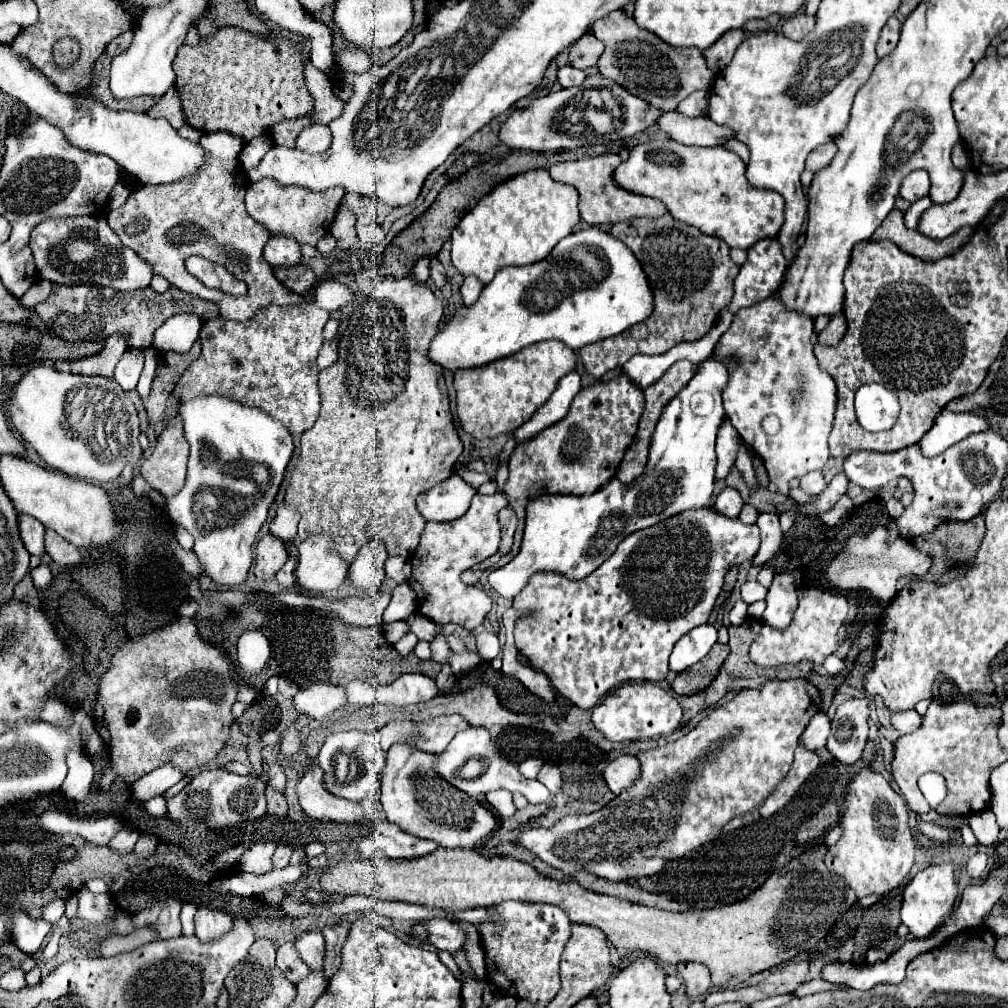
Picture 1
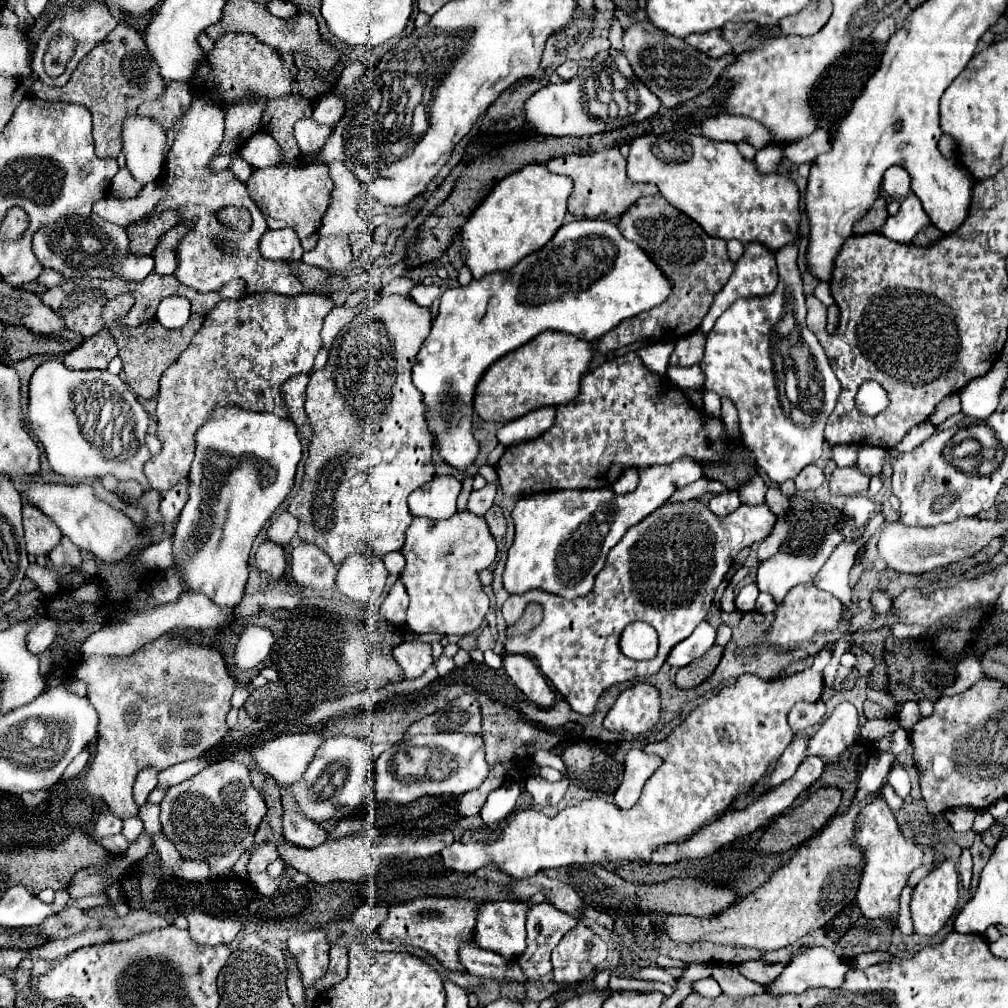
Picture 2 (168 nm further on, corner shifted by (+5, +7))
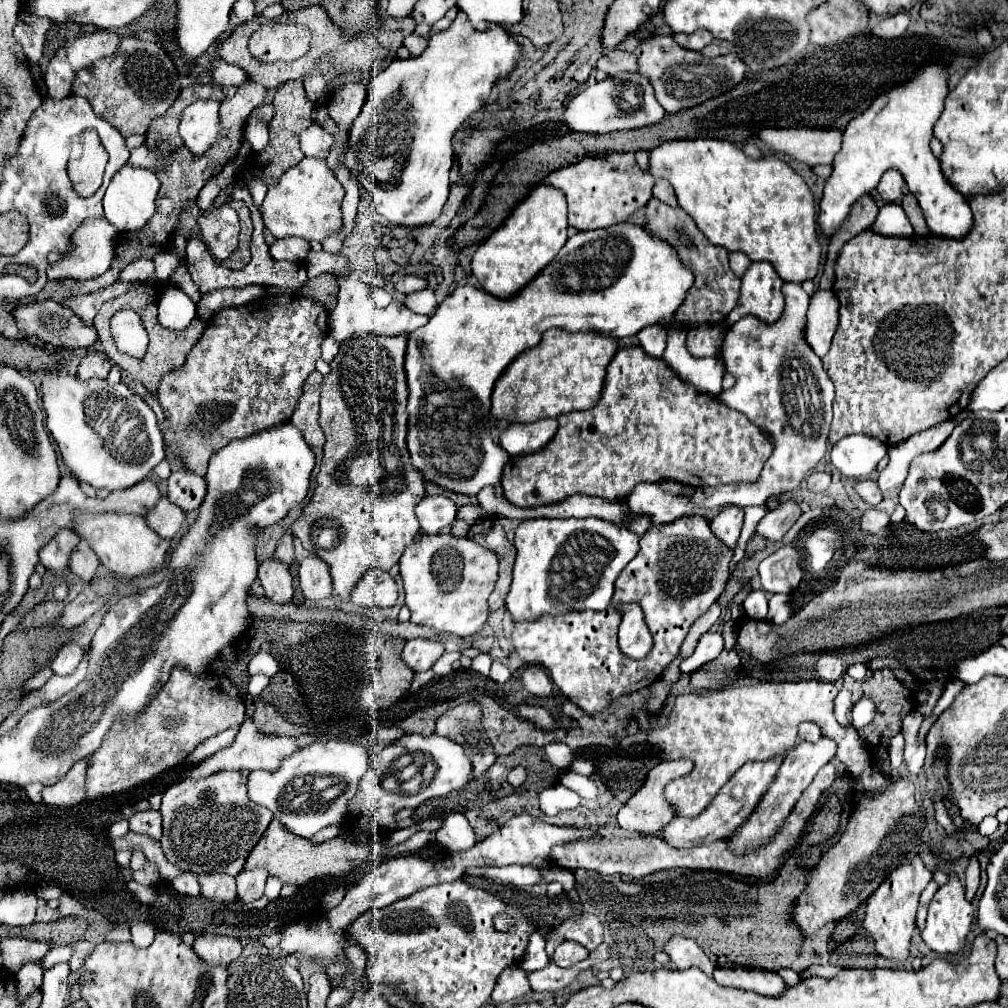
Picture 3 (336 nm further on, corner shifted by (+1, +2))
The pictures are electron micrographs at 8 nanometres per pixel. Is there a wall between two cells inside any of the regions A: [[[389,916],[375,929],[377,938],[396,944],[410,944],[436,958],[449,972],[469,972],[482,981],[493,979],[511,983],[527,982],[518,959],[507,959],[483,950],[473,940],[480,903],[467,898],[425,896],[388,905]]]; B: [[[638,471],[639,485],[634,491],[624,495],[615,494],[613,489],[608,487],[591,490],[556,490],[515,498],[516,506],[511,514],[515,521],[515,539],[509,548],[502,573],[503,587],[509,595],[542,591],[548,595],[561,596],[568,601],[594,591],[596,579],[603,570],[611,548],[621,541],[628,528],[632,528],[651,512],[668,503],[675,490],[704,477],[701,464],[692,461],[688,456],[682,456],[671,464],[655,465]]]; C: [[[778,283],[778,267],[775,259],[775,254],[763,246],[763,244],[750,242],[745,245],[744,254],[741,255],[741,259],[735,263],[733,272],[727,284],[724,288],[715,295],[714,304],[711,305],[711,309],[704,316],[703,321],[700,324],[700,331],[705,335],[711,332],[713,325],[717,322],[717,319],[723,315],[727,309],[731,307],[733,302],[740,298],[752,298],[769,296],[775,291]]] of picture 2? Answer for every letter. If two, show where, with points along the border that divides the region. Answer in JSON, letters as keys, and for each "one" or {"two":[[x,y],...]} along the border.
{"A":{"two":[[475,945],[471,942],[465,942],[458,951],[459,960],[468,971]]},"B":"one","C":"one"}

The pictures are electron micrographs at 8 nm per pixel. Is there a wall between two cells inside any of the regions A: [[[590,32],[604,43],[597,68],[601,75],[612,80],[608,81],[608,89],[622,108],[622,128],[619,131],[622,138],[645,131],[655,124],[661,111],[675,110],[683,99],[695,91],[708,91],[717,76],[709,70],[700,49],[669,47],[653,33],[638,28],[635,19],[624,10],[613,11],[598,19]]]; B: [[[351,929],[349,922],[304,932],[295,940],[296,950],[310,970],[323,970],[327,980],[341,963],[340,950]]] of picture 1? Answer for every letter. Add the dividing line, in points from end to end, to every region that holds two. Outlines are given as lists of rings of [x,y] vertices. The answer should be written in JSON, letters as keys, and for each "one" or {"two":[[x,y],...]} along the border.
{"A":{"two":[[611,81],[617,82],[629,93],[661,110]]},"B":{"two":[[321,930],[320,932],[324,940],[323,969]]}}

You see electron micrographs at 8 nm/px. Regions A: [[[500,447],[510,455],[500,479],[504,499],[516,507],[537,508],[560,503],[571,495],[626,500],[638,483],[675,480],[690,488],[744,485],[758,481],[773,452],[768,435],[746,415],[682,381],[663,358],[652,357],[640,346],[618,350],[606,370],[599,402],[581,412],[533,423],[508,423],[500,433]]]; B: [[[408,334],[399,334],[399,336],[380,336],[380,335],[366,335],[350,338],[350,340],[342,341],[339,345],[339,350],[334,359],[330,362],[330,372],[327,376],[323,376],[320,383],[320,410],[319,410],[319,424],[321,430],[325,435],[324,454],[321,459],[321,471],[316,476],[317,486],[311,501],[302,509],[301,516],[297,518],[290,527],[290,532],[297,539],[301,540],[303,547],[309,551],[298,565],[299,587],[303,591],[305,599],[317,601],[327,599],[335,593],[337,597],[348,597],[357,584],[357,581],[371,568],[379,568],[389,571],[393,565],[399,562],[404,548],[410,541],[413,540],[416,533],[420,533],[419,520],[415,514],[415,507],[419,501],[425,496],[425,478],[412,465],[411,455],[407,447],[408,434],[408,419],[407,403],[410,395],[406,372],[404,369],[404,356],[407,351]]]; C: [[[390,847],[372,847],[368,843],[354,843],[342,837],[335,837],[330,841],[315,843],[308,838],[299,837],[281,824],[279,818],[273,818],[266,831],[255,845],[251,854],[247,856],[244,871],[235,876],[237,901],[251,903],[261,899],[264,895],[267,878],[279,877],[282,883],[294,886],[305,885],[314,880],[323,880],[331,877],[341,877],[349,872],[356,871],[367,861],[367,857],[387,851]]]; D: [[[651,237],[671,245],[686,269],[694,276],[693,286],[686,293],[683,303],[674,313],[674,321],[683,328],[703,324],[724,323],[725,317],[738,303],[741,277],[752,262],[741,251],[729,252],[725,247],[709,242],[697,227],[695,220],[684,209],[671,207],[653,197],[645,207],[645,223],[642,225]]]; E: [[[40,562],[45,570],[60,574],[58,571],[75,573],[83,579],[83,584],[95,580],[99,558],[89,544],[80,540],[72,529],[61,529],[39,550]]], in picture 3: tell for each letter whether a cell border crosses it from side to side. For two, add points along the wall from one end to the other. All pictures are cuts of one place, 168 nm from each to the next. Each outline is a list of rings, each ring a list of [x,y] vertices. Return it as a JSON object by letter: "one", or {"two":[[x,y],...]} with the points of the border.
{"A":{"two":[[557,418],[557,427],[554,434],[542,447],[533,452],[510,456]]},"B":{"two":[[309,554],[316,554],[328,566],[334,591]]},"C":{"two":[[244,869],[264,867],[270,875]]},"D":{"two":[[729,252],[727,257],[730,268],[740,278]]},"E":{"two":[[80,540],[69,553],[67,571]]}}

